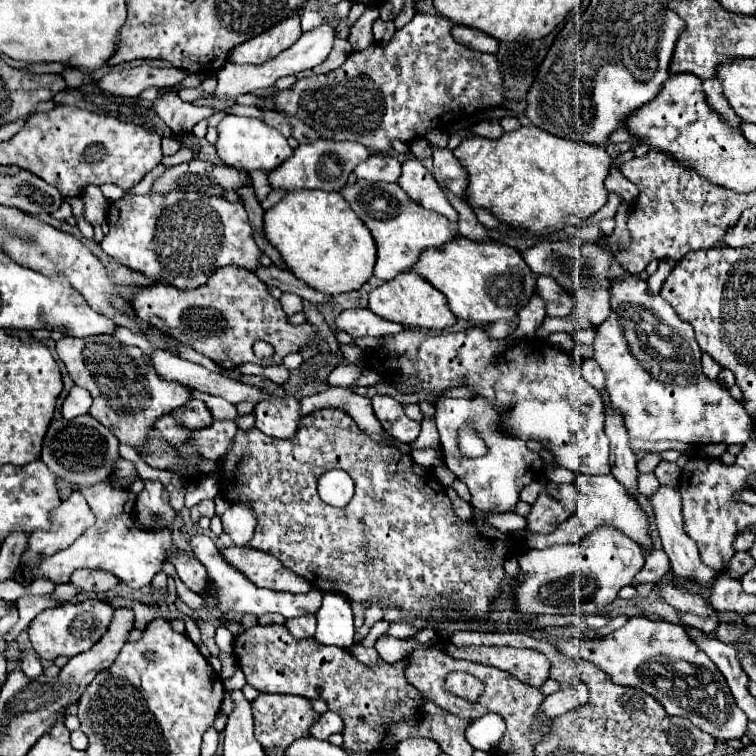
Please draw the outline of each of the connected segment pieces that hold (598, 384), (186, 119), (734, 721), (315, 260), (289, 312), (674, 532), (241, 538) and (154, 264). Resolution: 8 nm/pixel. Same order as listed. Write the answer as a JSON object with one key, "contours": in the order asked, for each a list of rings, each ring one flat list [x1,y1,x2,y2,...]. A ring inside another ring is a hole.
{"contours":[[[585,358,581,362,581,372,585,376,585,380,599,392,605,392,605,376,603,376,603,370,599,368,599,364,595,362,595,358]],[[169,92,167,96,157,98,153,110,175,132,191,130,199,120,205,120,217,112,215,108,199,108,195,104,187,104,179,98,177,92]],[[633,616,625,626,615,630,607,638,579,642,561,640,557,648,569,658,595,664,611,678,613,684,639,688,649,696,655,696,655,700,659,700,669,716,687,718,703,732,717,736,717,740,741,738,747,732,749,720,745,712,737,708,723,674,679,624,653,622,647,616],[675,660,687,662,693,668,677,672]],[[287,192,279,204,265,212,263,232,269,244,279,250,285,266,307,286,327,296,359,290,373,276,375,240,339,192]],[[283,293,280,304,287,316,292,316,303,310,303,300,295,294]],[[659,486,651,496,649,496,649,502,653,506,653,514,655,514,655,524,657,524,657,532,659,532,659,538,661,538,661,546,665,550,665,554,669,556,671,560,671,568,673,568,673,574,675,576,683,576,683,578,693,578,697,582,703,584,703,592,701,592,701,598,705,602,709,602,709,596,711,596,711,584,717,576,717,572,709,566,705,566,701,560,699,560,699,550,697,550,697,544,685,534,683,530,683,518,681,518,681,492,679,488,667,488,667,486]],[[231,504,231,508,221,516,223,530,233,538,237,546,247,546,255,532,255,514,243,504]],[[171,192,163,198,155,198,155,194,125,194,123,198,111,202,109,214,107,214,107,224,109,224,109,234,101,242,101,248,121,262,123,266,129,266,137,272,143,272,151,280,165,280,179,290,187,288,199,288,201,284,207,282,207,278,219,270,221,266,243,266,247,270,255,270,259,266,259,256,261,250,257,248,253,236,251,236,251,226,247,220,247,212,243,204,231,204,225,198,215,198,215,196,203,196,203,194,183,194,183,192]]]}

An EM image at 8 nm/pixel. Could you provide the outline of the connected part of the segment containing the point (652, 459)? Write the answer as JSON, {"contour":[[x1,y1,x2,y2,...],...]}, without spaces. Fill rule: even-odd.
{"contour":[[649,452,643,460,637,462,637,468,639,468,639,472,653,472,659,462,661,462,661,454,659,452]]}

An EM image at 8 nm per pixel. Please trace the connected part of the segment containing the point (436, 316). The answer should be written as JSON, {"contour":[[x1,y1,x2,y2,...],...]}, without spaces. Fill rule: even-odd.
{"contour":[[409,270,401,272,393,280,381,284,379,288,371,290,371,294,369,294,369,310,375,312,377,316,389,320,389,322,401,324,403,328,447,330,457,322,453,312,447,308,445,296,439,290,435,290,427,280,423,280,421,276,417,276,417,274,409,272]]}

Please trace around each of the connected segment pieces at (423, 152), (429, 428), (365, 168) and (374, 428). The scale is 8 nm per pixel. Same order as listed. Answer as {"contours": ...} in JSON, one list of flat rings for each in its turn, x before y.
{"contours":[[[425,138,418,139,411,143,410,151,417,158,424,159,432,155,432,150,428,145,430,144]],[[423,418,421,436,411,444,411,450,423,450,423,448,439,448,439,432,435,428,435,422,429,418]],[[375,152,367,160,363,160,363,164,359,164,355,168,355,174,357,174,357,178,365,178,365,180,373,180,373,182,377,182,377,180,397,182,401,176,401,164,391,154]],[[331,387,329,390,303,398,301,412,303,416,321,410,321,408,337,408,345,414,349,414,355,424,377,444,393,444,391,436,383,430,379,420,373,414,371,400,365,396,357,396,354,392,349,392,344,387]]]}

